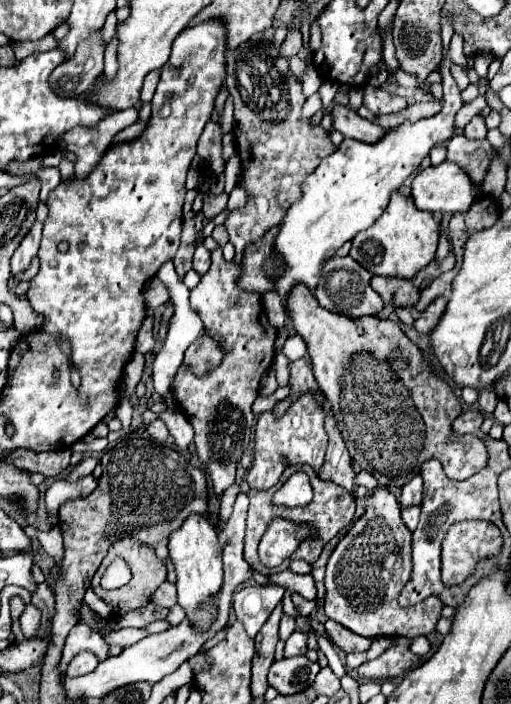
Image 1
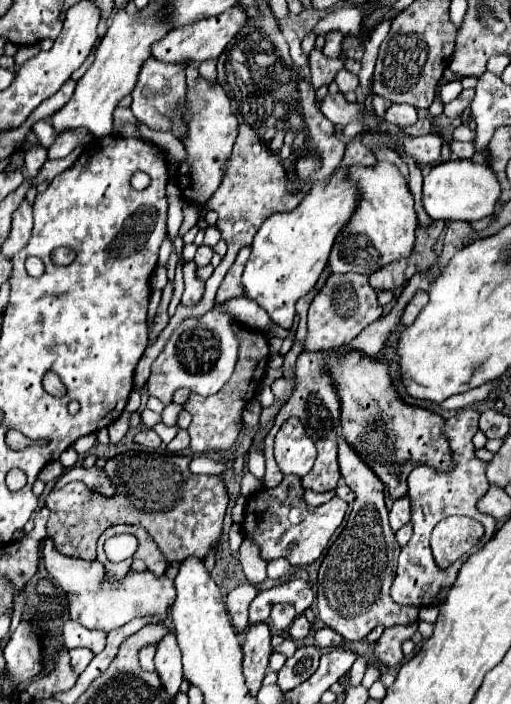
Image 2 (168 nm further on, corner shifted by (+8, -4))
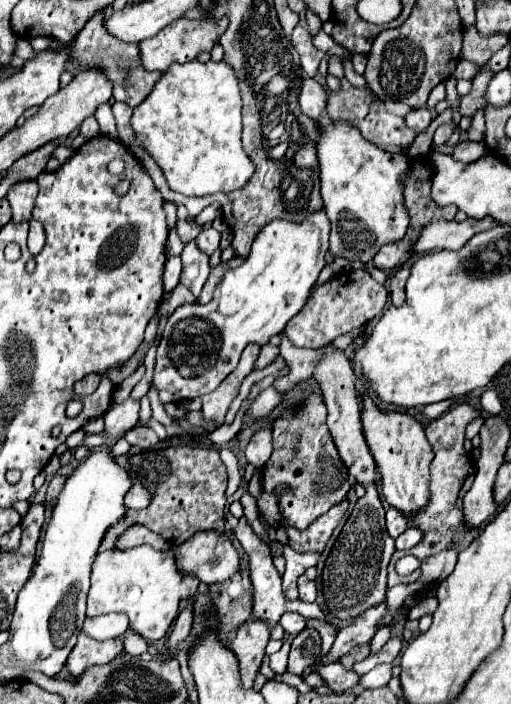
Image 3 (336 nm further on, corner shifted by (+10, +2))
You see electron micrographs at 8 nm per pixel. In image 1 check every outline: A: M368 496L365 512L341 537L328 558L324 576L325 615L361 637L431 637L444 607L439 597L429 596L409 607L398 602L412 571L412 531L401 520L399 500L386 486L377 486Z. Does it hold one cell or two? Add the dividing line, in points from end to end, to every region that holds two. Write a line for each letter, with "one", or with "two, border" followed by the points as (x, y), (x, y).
A: one

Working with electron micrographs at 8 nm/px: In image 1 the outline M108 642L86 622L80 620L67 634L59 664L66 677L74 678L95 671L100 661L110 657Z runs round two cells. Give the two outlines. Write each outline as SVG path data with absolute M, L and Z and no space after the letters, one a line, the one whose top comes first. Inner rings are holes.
M80 620L71 628L71 632L67 634L66 643L62 653L62 659L59 664L61 672L66 672L66 669L71 662L71 659L80 651L88 650L95 653L95 656L100 661L105 661L110 657L108 642L101 636L99 631L96 631L86 622Z
M80 651L71 659L66 669L66 677L74 678L87 675L99 666L99 658L92 651Z

